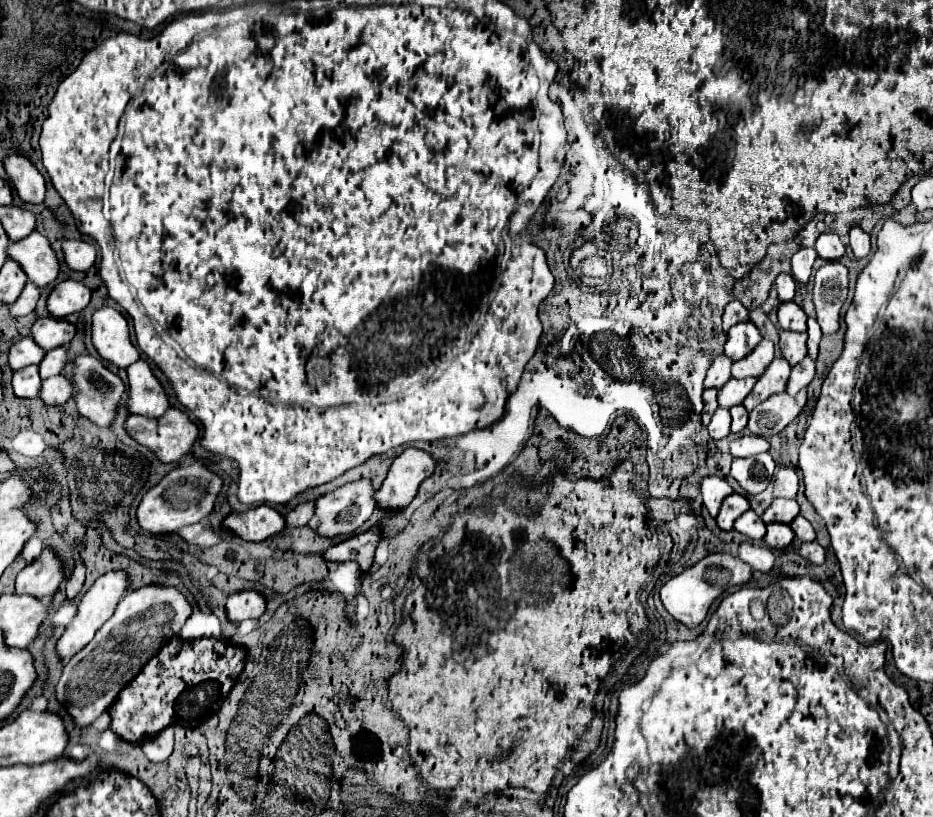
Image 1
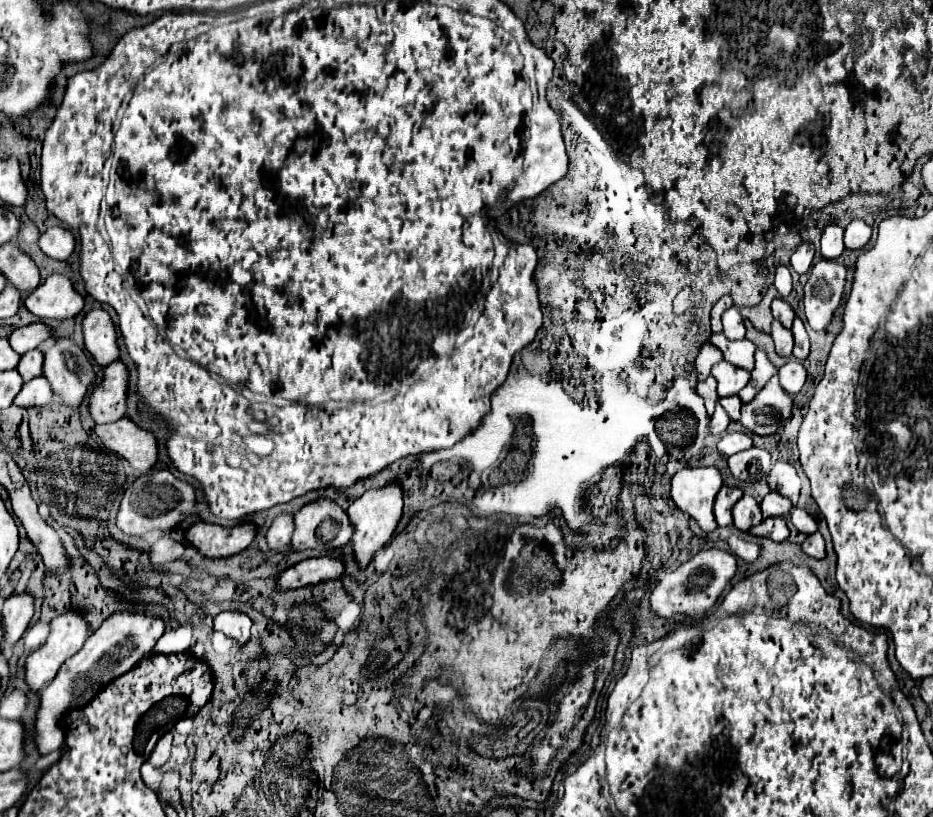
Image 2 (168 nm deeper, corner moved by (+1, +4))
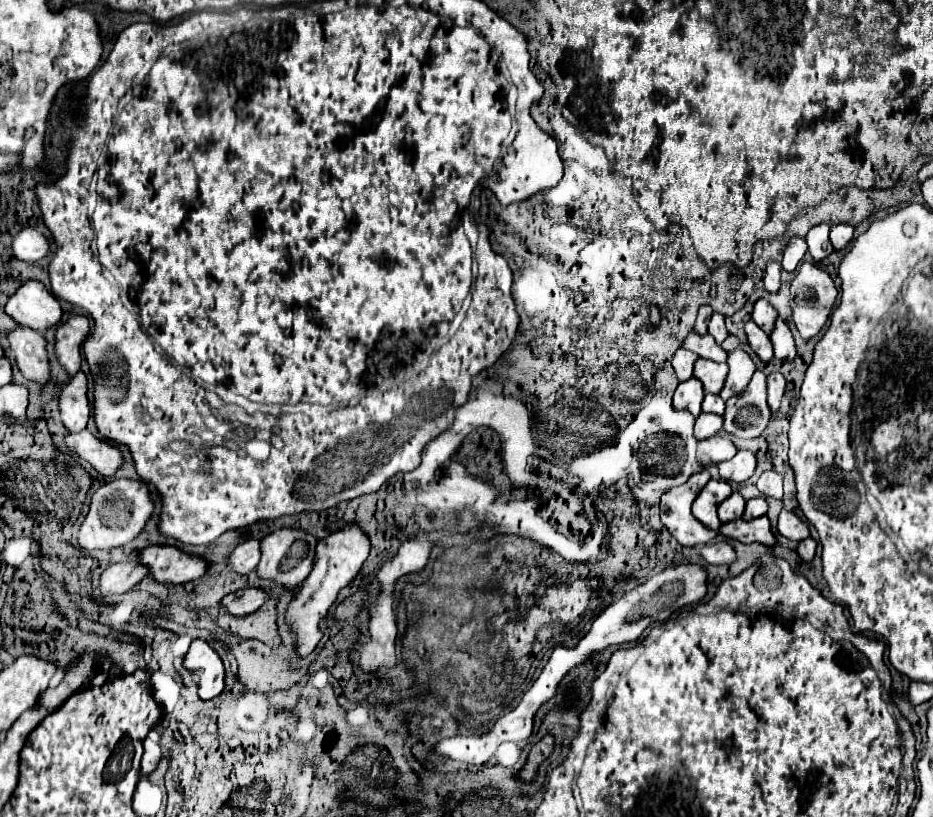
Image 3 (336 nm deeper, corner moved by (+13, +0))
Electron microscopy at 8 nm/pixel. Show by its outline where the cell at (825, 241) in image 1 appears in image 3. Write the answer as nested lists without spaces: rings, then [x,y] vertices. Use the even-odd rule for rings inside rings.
[[[821,223],[821,225],[815,225],[809,233],[807,233],[807,245],[809,245],[809,253],[815,261],[821,261],[825,259],[827,255],[833,253],[833,245],[829,241],[829,225],[827,223]]]

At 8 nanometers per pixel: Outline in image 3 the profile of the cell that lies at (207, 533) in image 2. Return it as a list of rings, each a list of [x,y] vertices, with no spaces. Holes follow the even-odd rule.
[[[151,545],[139,551],[139,563],[147,567],[147,575],[161,585],[181,585],[199,579],[207,561],[203,557],[185,555],[175,547]]]

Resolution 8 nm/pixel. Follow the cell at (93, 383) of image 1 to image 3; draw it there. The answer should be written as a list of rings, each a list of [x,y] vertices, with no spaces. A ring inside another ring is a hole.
[[[17,327],[7,333],[7,349],[15,355],[17,367],[25,379],[45,385],[49,381],[49,361],[43,333]]]

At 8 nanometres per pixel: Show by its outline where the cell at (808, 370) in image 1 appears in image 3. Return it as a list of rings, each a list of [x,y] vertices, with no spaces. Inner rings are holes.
[[[771,373],[767,377],[767,403],[769,403],[773,413],[779,409],[783,391],[785,391],[785,379],[783,379],[783,375],[781,373]]]

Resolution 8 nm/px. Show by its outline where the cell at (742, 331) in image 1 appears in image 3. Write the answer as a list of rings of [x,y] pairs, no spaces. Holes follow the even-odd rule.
[[[713,313],[711,321],[709,321],[709,333],[715,337],[715,341],[721,345],[727,339],[727,329],[725,329],[725,317],[719,313]]]

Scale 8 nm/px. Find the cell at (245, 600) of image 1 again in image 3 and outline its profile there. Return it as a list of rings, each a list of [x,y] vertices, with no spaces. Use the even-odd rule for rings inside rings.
[[[195,639],[183,659],[183,667],[189,669],[191,673],[199,673],[197,685],[199,685],[199,699],[207,701],[213,699],[217,695],[221,695],[225,683],[225,671],[223,671],[223,663],[219,659],[219,655],[207,645],[207,641],[203,639]]]

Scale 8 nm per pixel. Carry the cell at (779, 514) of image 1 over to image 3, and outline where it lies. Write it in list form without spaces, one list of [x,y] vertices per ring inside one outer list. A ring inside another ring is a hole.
[[[763,497],[747,499],[745,511],[743,511],[743,519],[757,519],[757,517],[761,517],[765,513],[767,513],[767,501]]]

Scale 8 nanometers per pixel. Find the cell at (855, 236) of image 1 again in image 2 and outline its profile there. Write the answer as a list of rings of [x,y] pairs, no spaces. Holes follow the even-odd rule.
[[[851,221],[845,229],[845,247],[863,249],[871,239],[871,227],[863,221]]]

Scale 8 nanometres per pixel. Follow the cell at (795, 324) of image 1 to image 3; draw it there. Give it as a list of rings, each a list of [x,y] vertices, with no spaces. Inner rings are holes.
[[[759,299],[759,301],[755,303],[755,309],[753,309],[751,319],[769,335],[769,333],[771,333],[771,327],[775,327],[777,311],[775,311],[775,307],[773,307],[767,299]]]

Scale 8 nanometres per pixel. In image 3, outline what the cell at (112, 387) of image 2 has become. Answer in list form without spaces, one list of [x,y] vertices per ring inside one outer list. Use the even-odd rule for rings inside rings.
[[[77,373],[61,387],[59,393],[59,413],[61,423],[67,431],[81,431],[87,427],[91,417],[91,407],[87,401],[87,377],[85,373]]]

